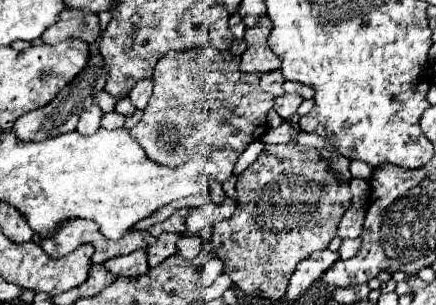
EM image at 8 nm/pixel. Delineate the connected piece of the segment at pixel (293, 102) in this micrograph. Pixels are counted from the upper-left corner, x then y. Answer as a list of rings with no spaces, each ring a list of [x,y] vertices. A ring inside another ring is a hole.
[[[281,95],[281,97],[275,97],[275,105],[273,109],[283,117],[283,119],[289,119],[297,107],[303,103],[303,97],[299,95]]]

